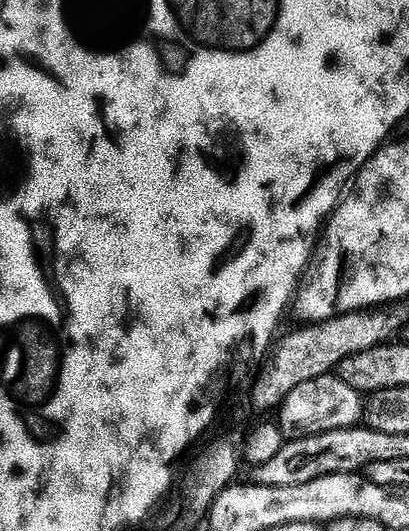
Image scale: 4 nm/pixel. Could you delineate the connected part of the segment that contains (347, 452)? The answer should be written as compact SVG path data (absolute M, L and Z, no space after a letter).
M369 427L335 429L316 433L313 437L285 440L284 446L272 459L251 470L251 480L266 487L297 487L299 484L310 483L311 480L322 479L323 476L359 474L361 470L358 463L364 459L360 457L360 451L364 451L364 439L366 443L378 443L378 439L374 439L374 429Z

